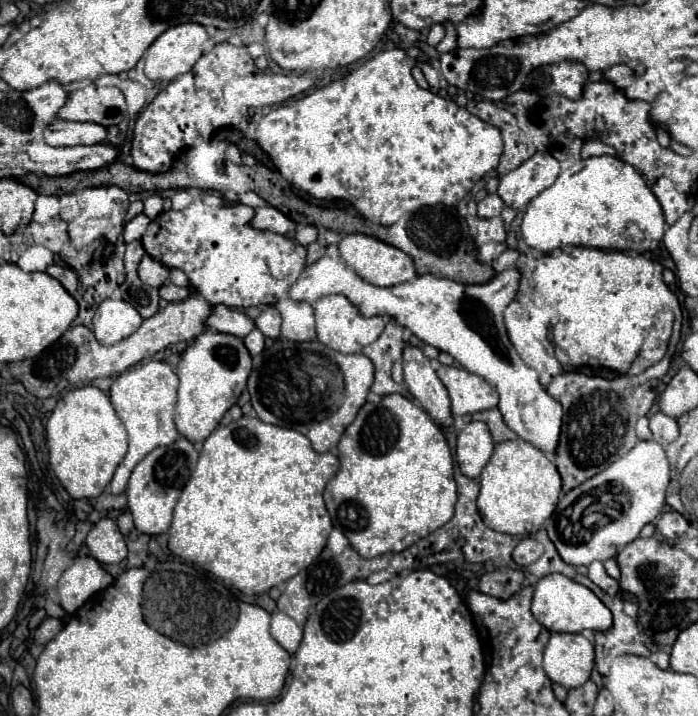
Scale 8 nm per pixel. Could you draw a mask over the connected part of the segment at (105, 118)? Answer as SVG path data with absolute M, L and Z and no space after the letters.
M89 83L71 91L59 111L61 119L91 121L99 125L119 125L125 115L125 97L117 87L99 87Z

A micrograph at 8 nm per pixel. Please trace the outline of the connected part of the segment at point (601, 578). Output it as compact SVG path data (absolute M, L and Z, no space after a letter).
M593 561L593 563L589 565L589 579L591 579L595 585L599 585L603 591L607 591L609 595L617 595L617 591L619 591L617 581L611 579L611 577L605 573L601 561Z

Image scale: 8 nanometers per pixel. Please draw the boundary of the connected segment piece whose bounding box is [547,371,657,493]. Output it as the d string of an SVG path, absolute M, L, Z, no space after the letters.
M569 371L557 375L549 383L547 393L555 397L565 411L559 443L555 449L555 465L563 479L563 493L609 467L615 457L623 457L637 443L633 427L637 417L649 413L657 397L655 387L657 379L651 379L643 385L633 385L627 375L607 381L603 377L587 377L583 373Z

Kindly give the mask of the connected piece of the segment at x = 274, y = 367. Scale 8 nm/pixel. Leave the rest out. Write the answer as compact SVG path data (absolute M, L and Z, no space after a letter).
M275 339L251 371L247 389L257 417L265 423L291 427L311 439L315 451L333 449L345 427L355 419L373 383L373 363L363 353L343 355L323 343Z

